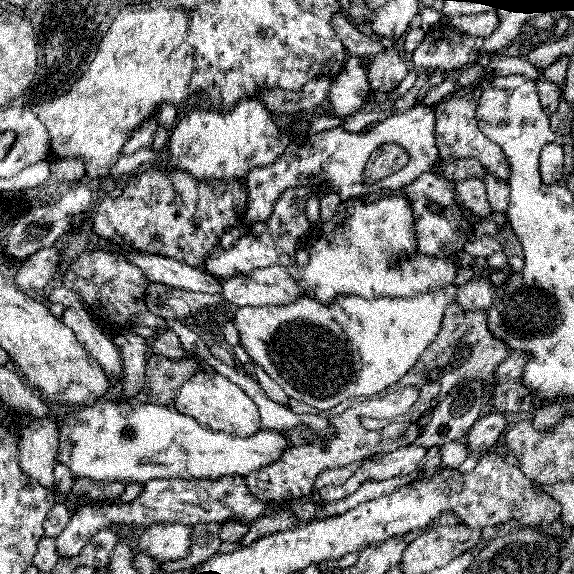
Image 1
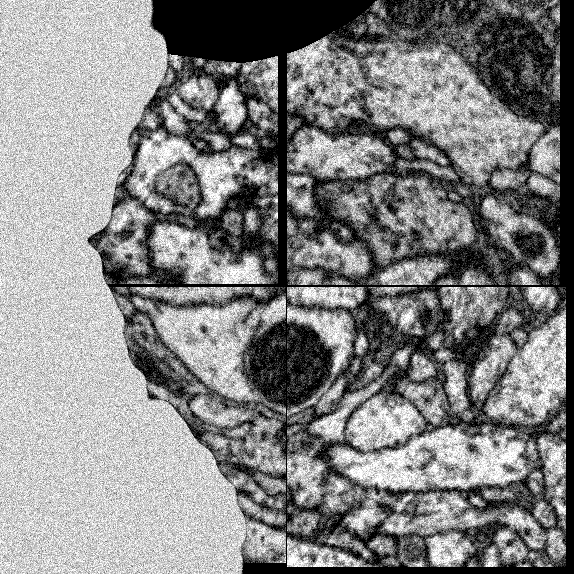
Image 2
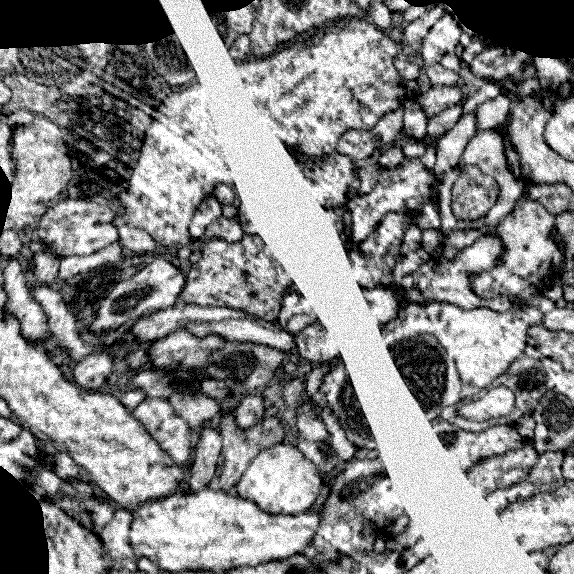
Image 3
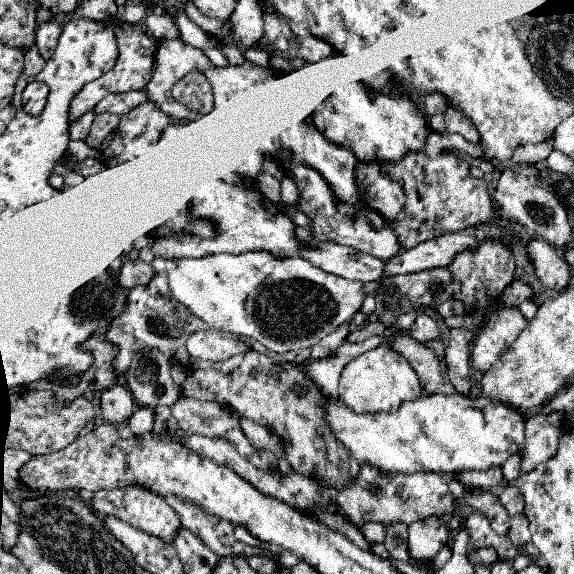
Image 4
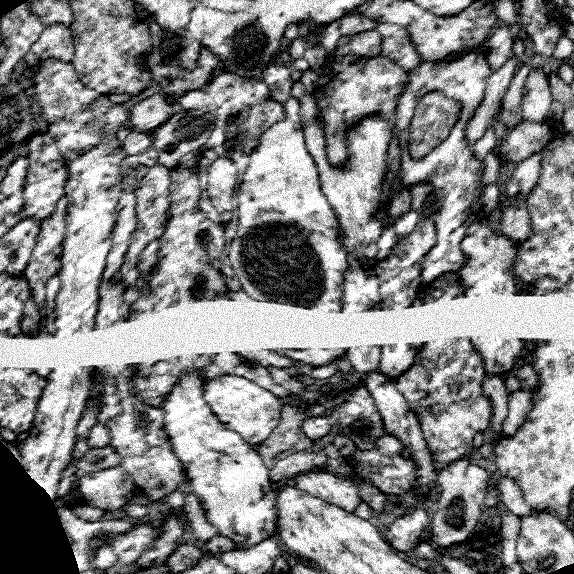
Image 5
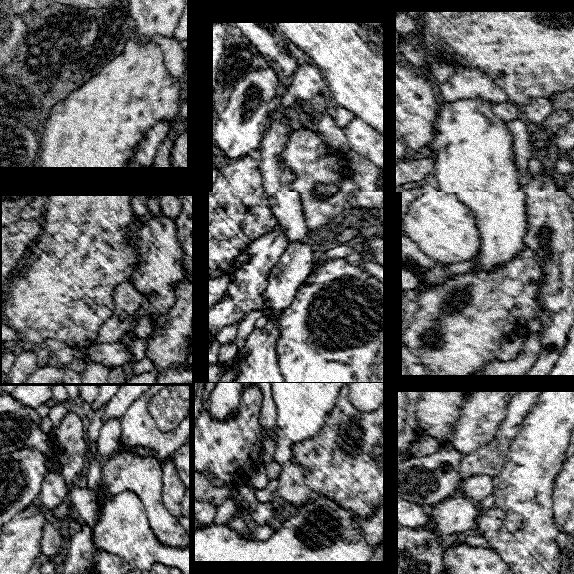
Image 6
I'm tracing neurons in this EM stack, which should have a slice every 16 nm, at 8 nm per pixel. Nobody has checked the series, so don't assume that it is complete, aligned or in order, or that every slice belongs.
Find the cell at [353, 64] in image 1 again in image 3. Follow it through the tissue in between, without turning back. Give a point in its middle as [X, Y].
[415, 125]

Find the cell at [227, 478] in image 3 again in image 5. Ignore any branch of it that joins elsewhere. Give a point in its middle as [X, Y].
[288, 438]

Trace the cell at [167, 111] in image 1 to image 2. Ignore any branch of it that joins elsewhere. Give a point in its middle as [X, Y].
[398, 136]

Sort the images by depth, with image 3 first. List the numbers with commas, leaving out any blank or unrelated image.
3, 6, 5, 4, 2, 1

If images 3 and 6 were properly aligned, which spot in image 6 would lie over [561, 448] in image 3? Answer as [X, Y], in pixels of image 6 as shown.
[456, 479]

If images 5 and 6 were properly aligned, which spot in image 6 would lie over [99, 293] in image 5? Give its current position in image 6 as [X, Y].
[565, 343]

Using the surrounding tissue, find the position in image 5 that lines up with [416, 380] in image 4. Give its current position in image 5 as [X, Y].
[263, 437]

